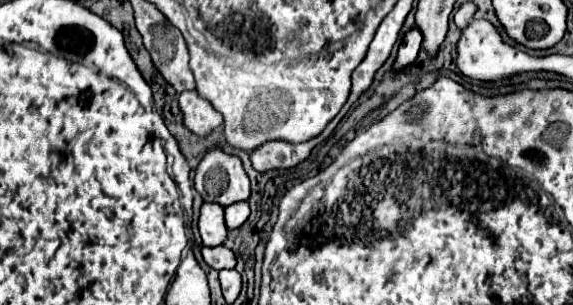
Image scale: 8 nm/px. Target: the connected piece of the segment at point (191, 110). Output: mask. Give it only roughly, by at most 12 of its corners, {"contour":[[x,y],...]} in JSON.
{"contour":[[197,91],[179,95],[185,127],[207,137],[223,123],[221,113]]}

